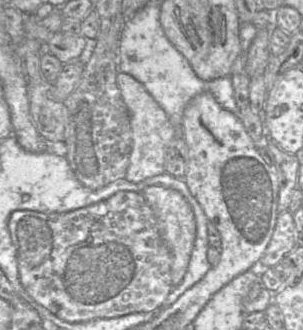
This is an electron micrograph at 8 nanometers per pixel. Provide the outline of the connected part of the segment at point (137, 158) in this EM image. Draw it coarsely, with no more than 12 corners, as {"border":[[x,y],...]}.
{"border":[[118,72],[129,111],[132,150],[125,178],[165,172],[179,135],[145,87]]}

